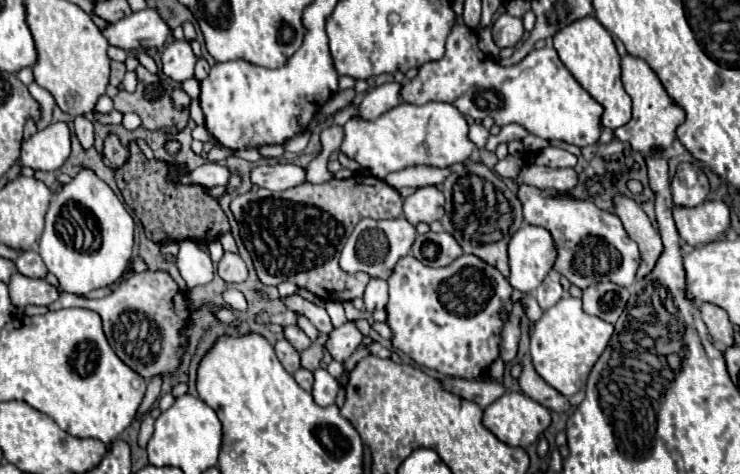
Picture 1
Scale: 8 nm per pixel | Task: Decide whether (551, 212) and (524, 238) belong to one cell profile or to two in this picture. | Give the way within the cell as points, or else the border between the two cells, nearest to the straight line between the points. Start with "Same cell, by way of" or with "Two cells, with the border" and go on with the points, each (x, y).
Two cells, with the border (525, 223), (544, 227), (546, 228), (546, 230), (550, 231), (550, 234), (552, 234), (553, 243), (556, 245), (557, 250), (557, 258), (554, 269)

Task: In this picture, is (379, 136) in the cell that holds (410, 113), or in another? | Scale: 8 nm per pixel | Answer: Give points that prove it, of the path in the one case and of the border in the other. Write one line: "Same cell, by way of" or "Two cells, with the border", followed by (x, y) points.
Same cell, by way of (397, 131), (388, 129)

